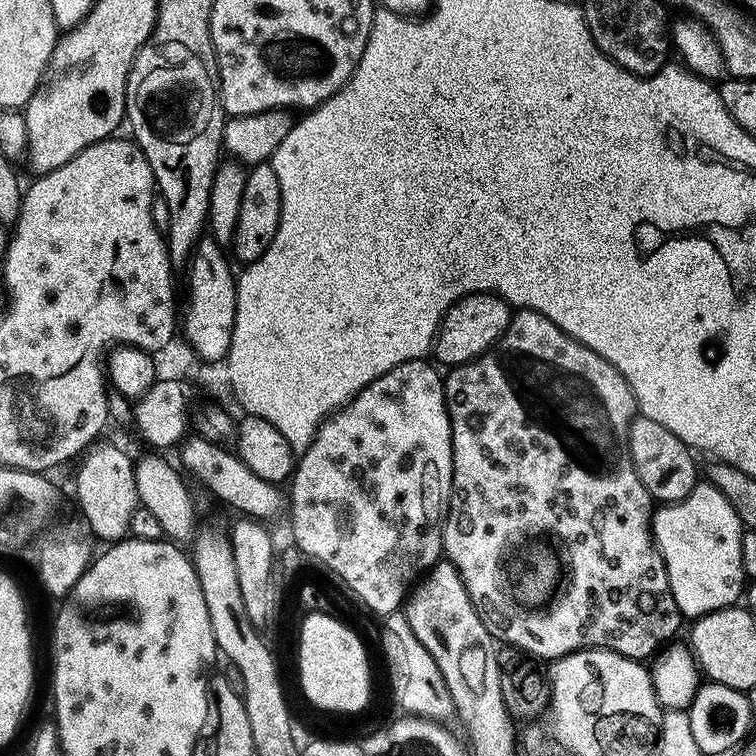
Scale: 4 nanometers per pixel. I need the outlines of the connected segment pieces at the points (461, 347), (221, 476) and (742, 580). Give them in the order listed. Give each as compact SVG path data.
M475 292L462 297L450 306L450 310L442 318L434 345L434 356L437 356L435 359L441 365L448 364L447 366L468 364L477 360L496 345L496 341L512 321L513 311L512 305L493 292Z
M192 434L181 443L179 450L181 467L184 466L198 478L220 501L240 512L238 514L266 522L281 514L281 489L254 474L240 457L227 447Z
M698 482L686 498L676 504L664 504L657 507L652 514L652 539L662 554L666 574L670 578L670 590L674 594L674 602L678 602L681 617L689 621L697 620L711 612L733 607L736 600L741 599L746 588L746 577L742 570L742 538L746 531L741 524L734 506L726 502L726 494L713 484Z

